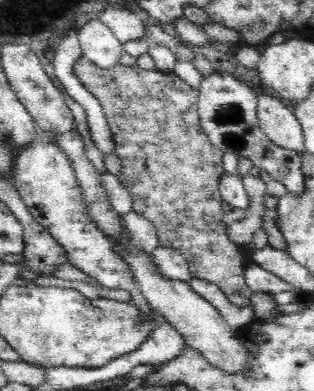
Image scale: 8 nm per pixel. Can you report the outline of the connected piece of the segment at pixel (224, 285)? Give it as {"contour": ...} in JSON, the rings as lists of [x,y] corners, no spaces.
{"contour":[[[82,55],[78,57],[78,61],[74,63],[74,72],[76,78],[80,80],[80,83],[92,93],[96,100],[100,102],[106,121],[110,126],[112,132],[112,140],[114,140],[114,154],[118,156],[118,159],[122,162],[122,169],[118,176],[118,179],[124,187],[130,192],[130,199],[132,200],[132,211],[138,215],[150,220],[150,223],[154,224],[154,231],[156,232],[156,238],[158,238],[158,246],[162,247],[174,247],[178,249],[180,253],[186,258],[190,265],[190,272],[194,279],[204,279],[209,283],[214,283],[217,287],[226,295],[226,298],[232,305],[237,307],[248,307],[250,305],[250,299],[252,292],[246,284],[246,276],[244,276],[244,269],[248,269],[248,265],[253,262],[252,252],[245,251],[244,244],[234,243],[230,236],[227,234],[229,225],[224,223],[224,211],[222,211],[222,196],[219,190],[219,183],[221,177],[224,175],[225,167],[223,164],[223,155],[225,154],[221,149],[210,141],[210,138],[204,133],[202,126],[199,122],[198,113],[198,90],[194,89],[191,85],[188,85],[180,76],[171,72],[170,74],[164,74],[157,70],[144,70],[136,63],[131,67],[118,64],[111,69],[103,69],[97,67],[95,63],[92,63],[86,56]]]}

